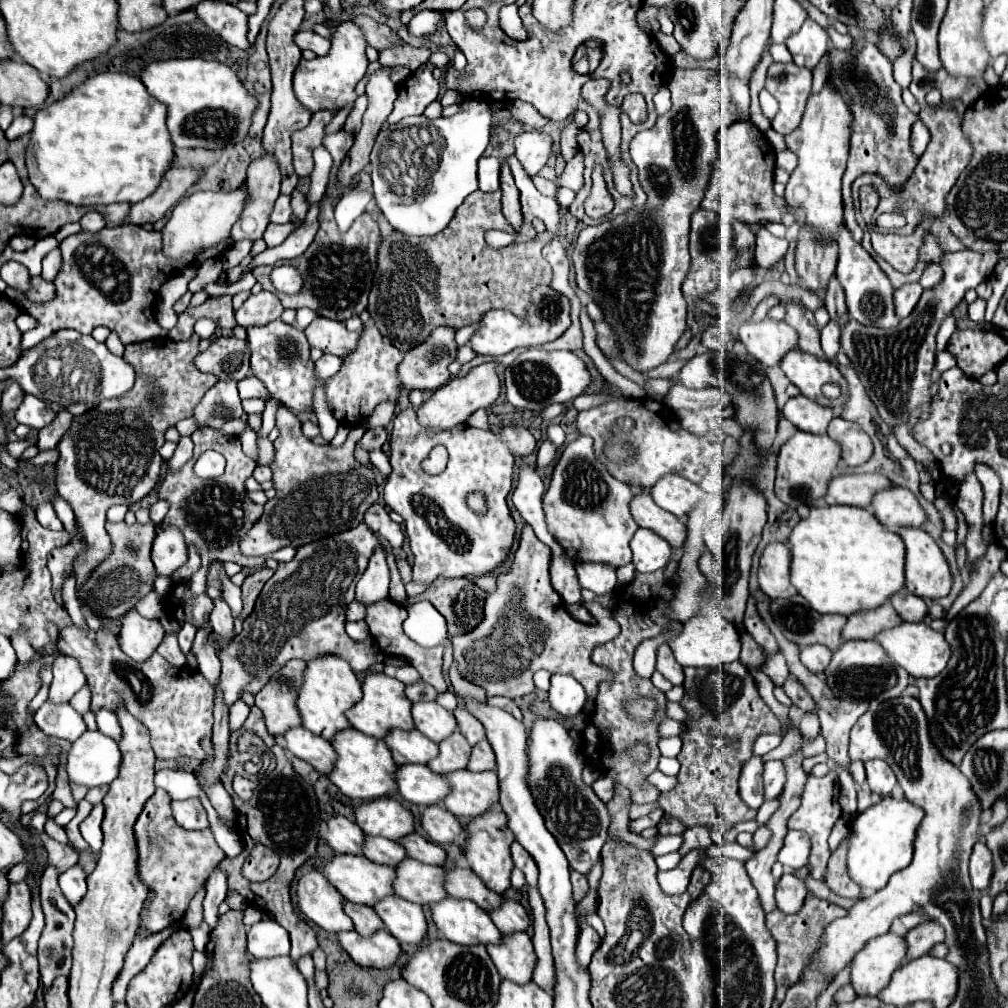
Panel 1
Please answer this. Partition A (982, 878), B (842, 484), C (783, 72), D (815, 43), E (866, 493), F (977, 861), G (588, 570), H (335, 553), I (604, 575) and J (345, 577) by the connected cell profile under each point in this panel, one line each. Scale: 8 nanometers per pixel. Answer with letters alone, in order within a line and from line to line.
A F
B E
C
D
G I
H J

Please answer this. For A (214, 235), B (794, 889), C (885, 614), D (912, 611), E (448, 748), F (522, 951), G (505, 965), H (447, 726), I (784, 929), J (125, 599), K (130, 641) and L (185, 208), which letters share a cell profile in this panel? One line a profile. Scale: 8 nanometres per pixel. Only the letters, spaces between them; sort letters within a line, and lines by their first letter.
A L
B
C
D
E
F G
H
I
J
K

